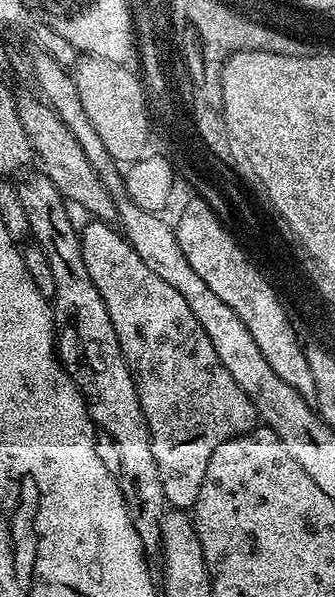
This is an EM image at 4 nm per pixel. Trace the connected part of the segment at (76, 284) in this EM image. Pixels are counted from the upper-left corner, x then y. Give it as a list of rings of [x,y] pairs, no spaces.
[[[30,172],[21,181],[17,183],[18,195],[24,213],[28,215],[30,238],[42,249],[44,256],[48,256],[48,264],[56,280],[52,309],[55,323],[61,324],[60,354],[65,359],[65,369],[82,391],[91,422],[101,433],[116,440],[120,448],[120,468],[116,475],[118,487],[128,504],[130,518],[134,521],[142,547],[147,552],[157,551],[162,544],[160,524],[168,509],[164,484],[160,484],[156,456],[152,456],[150,429],[136,392],[136,384],[132,380],[132,372],[124,360],[108,308],[100,292],[96,292],[96,284],[92,284],[92,276],[88,276],[88,267],[84,264],[79,227],[68,220],[67,201],[46,174]]]

